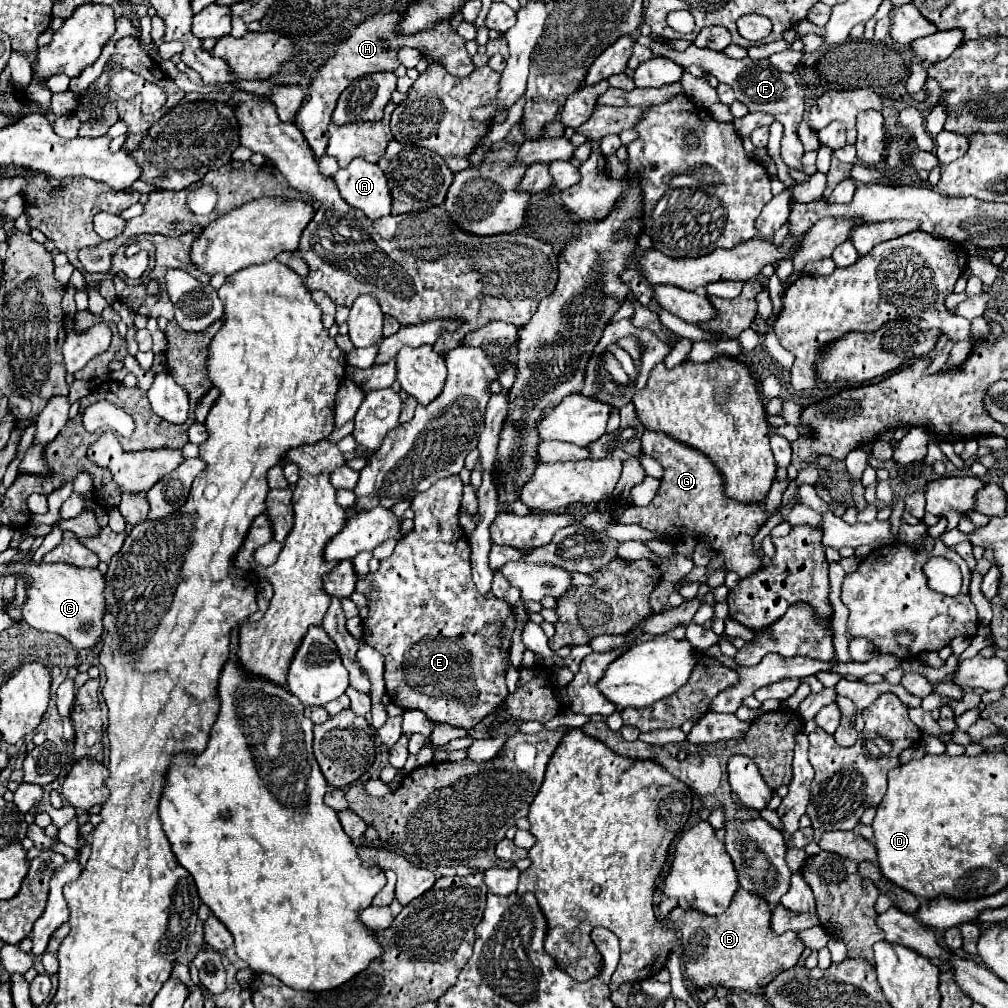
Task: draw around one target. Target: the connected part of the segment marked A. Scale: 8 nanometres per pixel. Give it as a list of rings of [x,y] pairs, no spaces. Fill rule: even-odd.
[[[354,159],[346,169],[340,169],[334,175],[342,199],[360,209],[368,219],[376,221],[384,215],[390,215],[390,187],[388,179],[376,163],[366,159]]]

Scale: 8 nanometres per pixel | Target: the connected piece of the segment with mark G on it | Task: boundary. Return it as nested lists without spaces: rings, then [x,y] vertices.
[[[646,431],[642,437],[642,449],[664,467],[662,485],[648,507],[628,505],[620,517],[620,523],[636,523],[674,541],[692,535],[704,535],[706,539],[710,539],[712,549],[726,557],[724,567],[728,571],[734,571],[740,577],[758,571],[762,567],[762,559],[754,553],[752,539],[768,521],[764,503],[738,503],[736,499],[726,497],[724,477],[710,461],[710,457],[686,443],[668,437],[666,433]]]

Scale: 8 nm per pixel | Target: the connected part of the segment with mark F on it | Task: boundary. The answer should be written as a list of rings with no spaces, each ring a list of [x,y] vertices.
[[[662,37],[652,39],[650,49],[652,49],[652,53],[656,57],[672,59],[672,61],[676,61],[682,67],[698,65],[698,67],[710,71],[720,83],[722,81],[728,83],[734,89],[736,97],[742,97],[742,103],[750,111],[768,111],[768,113],[774,113],[776,121],[780,121],[784,125],[784,137],[782,137],[782,151],[780,151],[780,155],[784,159],[792,159],[788,163],[793,163],[795,170],[800,171],[802,169],[801,158],[802,153],[804,153],[804,147],[802,147],[802,143],[798,139],[798,125],[800,125],[802,115],[804,115],[804,89],[802,89],[802,85],[798,85],[798,81],[794,79],[792,73],[782,73],[776,67],[770,67],[768,59],[754,61],[754,59],[746,57],[746,59],[736,61],[736,59],[730,59],[728,55],[724,55],[724,53],[718,53],[718,51],[712,51],[712,49],[700,49],[696,45],[688,45],[686,51],[678,51],[678,49],[674,49],[668,43],[668,39],[662,39]]]

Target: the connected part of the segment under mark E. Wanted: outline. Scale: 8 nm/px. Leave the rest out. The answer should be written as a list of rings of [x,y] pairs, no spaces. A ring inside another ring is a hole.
[[[448,477],[434,483],[428,491],[412,501],[414,529],[406,533],[394,553],[380,561],[376,573],[356,583],[356,591],[368,595],[370,587],[378,591],[378,601],[368,601],[370,613],[362,621],[364,643],[380,651],[386,659],[386,693],[392,703],[402,709],[418,709],[432,723],[448,723],[454,727],[472,729],[484,717],[498,711],[504,703],[508,653],[512,633],[516,629],[514,607],[492,593],[478,593],[470,575],[470,545],[466,533],[458,525],[458,511],[462,503],[460,477]]]

